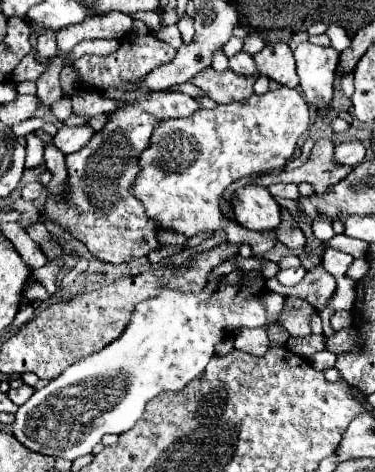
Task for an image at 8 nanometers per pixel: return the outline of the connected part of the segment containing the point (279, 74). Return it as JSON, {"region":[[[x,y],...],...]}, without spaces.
{"region":[[[285,42],[269,44],[261,52],[257,52],[253,58],[263,76],[267,76],[283,86],[289,86],[289,88],[299,86],[297,64],[295,64],[291,48]]]}

